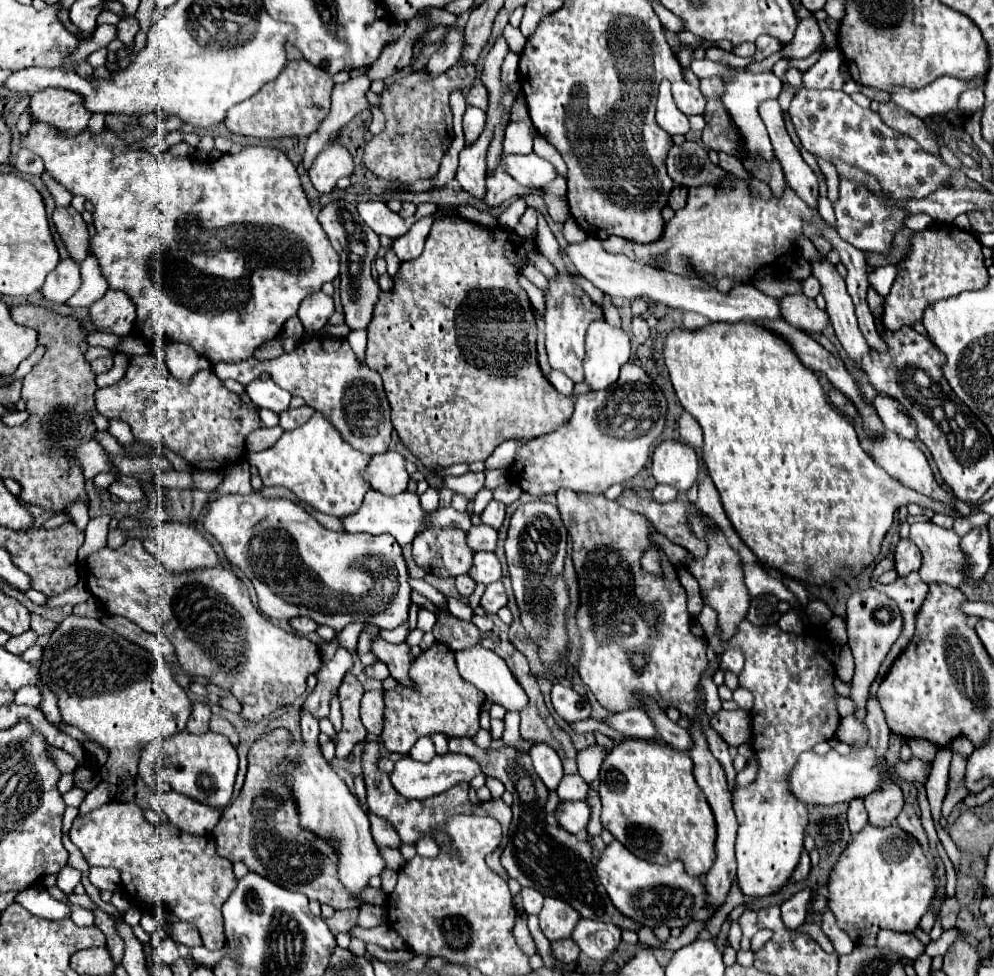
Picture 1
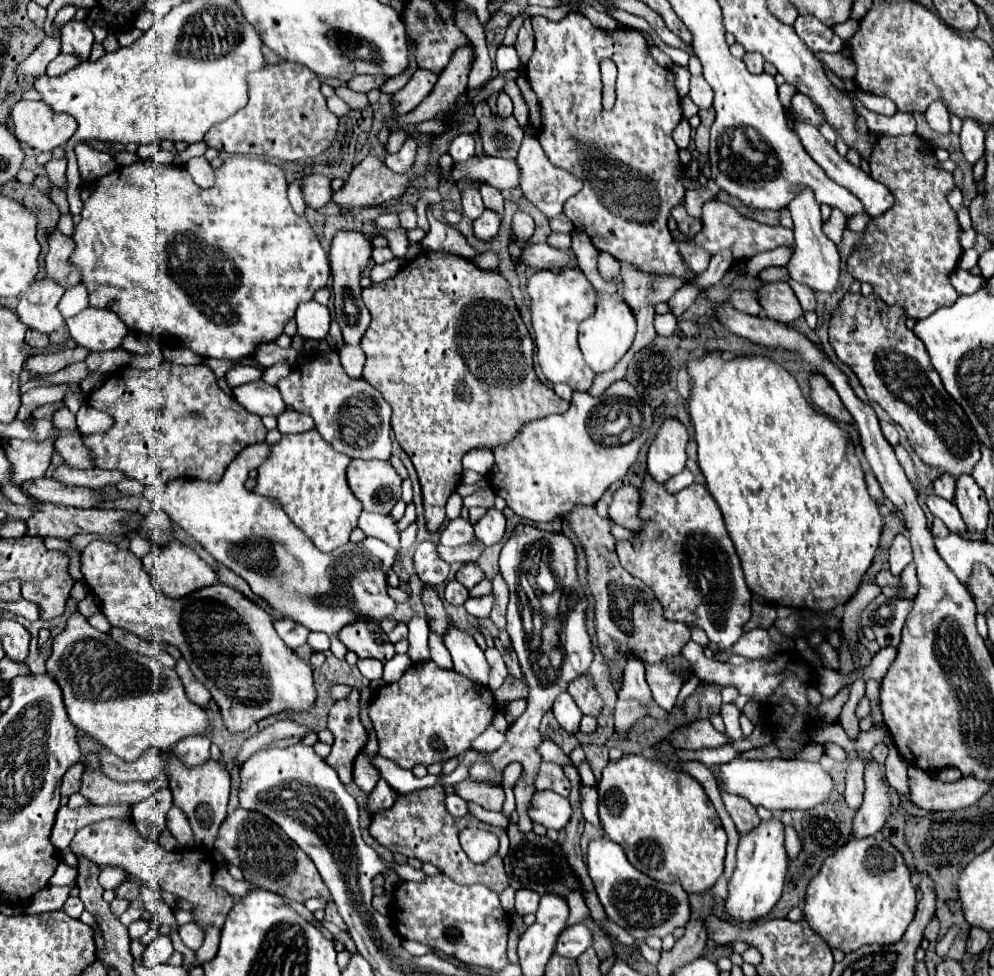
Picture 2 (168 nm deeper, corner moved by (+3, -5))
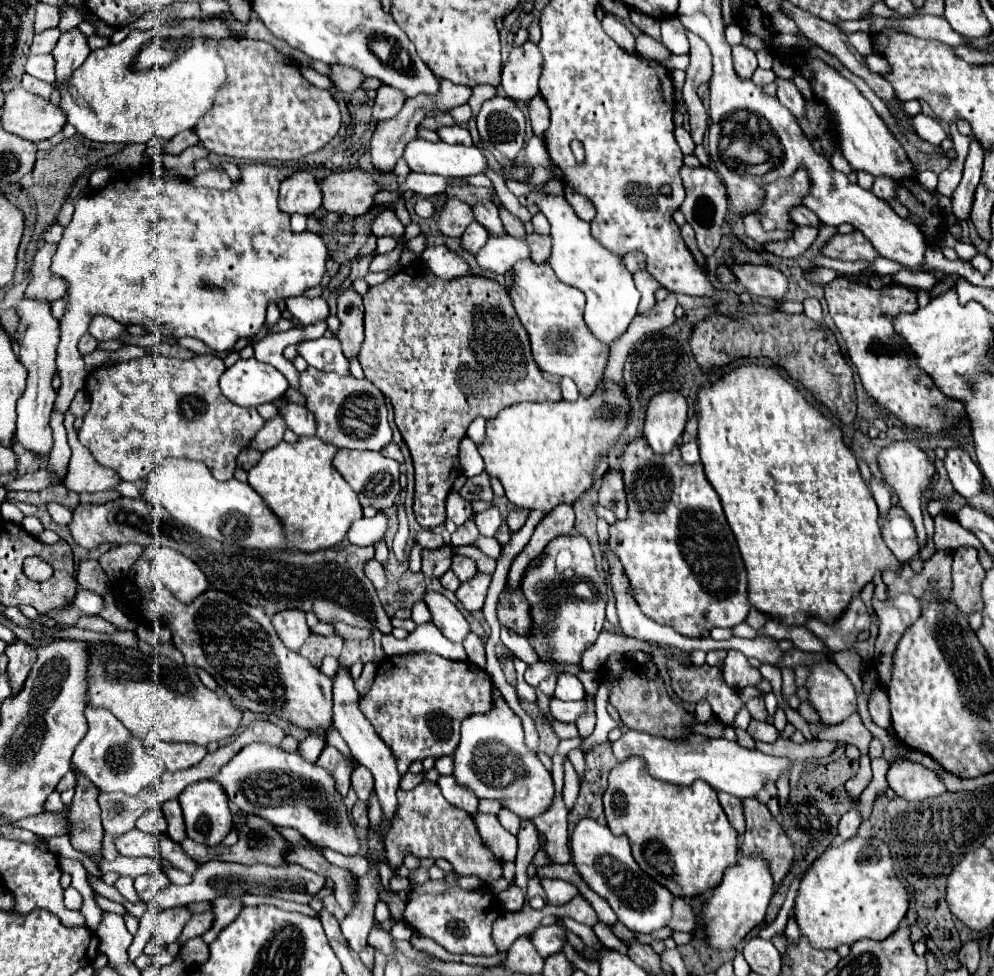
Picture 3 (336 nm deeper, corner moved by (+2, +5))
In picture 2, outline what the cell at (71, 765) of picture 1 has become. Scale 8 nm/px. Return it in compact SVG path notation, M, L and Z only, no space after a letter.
M81 762L73 764L73 768L67 770L67 774L63 776L63 786L61 786L61 794L63 794L63 796L71 796L73 792L79 790L81 774L83 774L83 766L81 766Z

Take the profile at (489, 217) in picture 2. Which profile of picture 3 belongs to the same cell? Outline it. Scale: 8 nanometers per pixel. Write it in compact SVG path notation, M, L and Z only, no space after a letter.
M472 222L466 232L462 234L462 248L466 248L470 254L478 252L478 248L482 248L482 244L486 244L490 236L486 236L486 230L482 228L482 224Z

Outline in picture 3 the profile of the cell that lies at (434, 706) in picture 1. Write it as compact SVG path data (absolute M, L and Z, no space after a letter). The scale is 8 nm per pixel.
M412 652L404 656L386 656L376 670L374 684L368 694L360 698L360 708L364 716L372 722L376 734L386 742L398 760L398 772L404 776L408 766L416 760L428 756L452 754L460 740L460 724L470 714L480 714L490 710L492 704L492 680L486 670L472 662L456 662L428 652Z

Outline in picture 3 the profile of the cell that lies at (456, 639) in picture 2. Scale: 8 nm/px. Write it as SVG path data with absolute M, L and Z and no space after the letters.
M426 592L424 602L432 614L432 622L438 626L438 630L448 640L462 642L470 634L470 626L468 626L466 618L446 596L442 596L438 592Z

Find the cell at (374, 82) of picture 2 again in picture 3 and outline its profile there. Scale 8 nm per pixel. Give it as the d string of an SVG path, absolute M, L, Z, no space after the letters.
M334 64L334 66L330 66L330 80L332 80L332 86L336 86L338 90L354 92L360 88L364 76L360 72L354 72L354 68Z

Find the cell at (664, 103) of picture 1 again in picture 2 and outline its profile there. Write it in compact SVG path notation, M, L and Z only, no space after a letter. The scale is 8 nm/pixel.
M685 118L675 126L673 140L675 140L675 144L679 148L687 148L689 146L689 142L691 142L691 126L689 126L689 122Z

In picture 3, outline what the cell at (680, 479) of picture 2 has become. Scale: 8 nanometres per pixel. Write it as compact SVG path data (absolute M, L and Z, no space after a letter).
M696 438L694 440L690 440L688 444L682 444L682 458L686 460L686 462L698 462L700 460L700 456L698 456L698 442L696 442Z

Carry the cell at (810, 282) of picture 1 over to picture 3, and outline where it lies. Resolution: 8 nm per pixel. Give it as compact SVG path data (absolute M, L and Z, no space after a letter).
M808 298L804 300L804 314L816 322L822 320L822 308L820 308L820 302L816 298Z

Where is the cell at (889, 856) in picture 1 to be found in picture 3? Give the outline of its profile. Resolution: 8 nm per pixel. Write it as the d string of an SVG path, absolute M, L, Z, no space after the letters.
M854 836L846 840L842 846L822 852L814 860L814 864L806 870L796 896L794 918L800 928L800 934L808 938L812 948L836 950L842 944L852 946L862 938L870 938L870 940L888 938L892 932L896 932L900 920L906 916L906 910L908 910L908 892L894 876L892 856L888 846L878 838Z

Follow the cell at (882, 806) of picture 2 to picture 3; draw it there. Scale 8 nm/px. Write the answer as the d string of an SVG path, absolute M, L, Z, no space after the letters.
M858 810L846 812L846 814L840 818L840 822L838 822L838 834L840 834L840 838L848 840L850 836L856 836L858 826L860 826L860 814L858 814Z

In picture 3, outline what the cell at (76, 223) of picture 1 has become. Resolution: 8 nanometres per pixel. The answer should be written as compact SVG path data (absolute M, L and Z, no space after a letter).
M44 244L36 252L34 266L30 268L32 280L30 280L30 284L28 284L26 292L24 292L24 298L52 304L54 300L58 300L58 298L62 298L66 294L66 284L62 284L62 280L58 280L58 276L54 276L50 272L54 248L56 248L56 244Z

